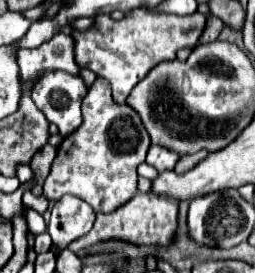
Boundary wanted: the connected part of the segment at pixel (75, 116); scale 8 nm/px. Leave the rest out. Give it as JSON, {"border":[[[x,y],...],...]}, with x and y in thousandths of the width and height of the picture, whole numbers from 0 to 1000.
{"border":[[[176,260],[129,311],[122,363],[153,407],[231,465],[231,487],[263,502],[318,458],[318,370],[341,341],[341,311],[310,275],[263,260]]]}

